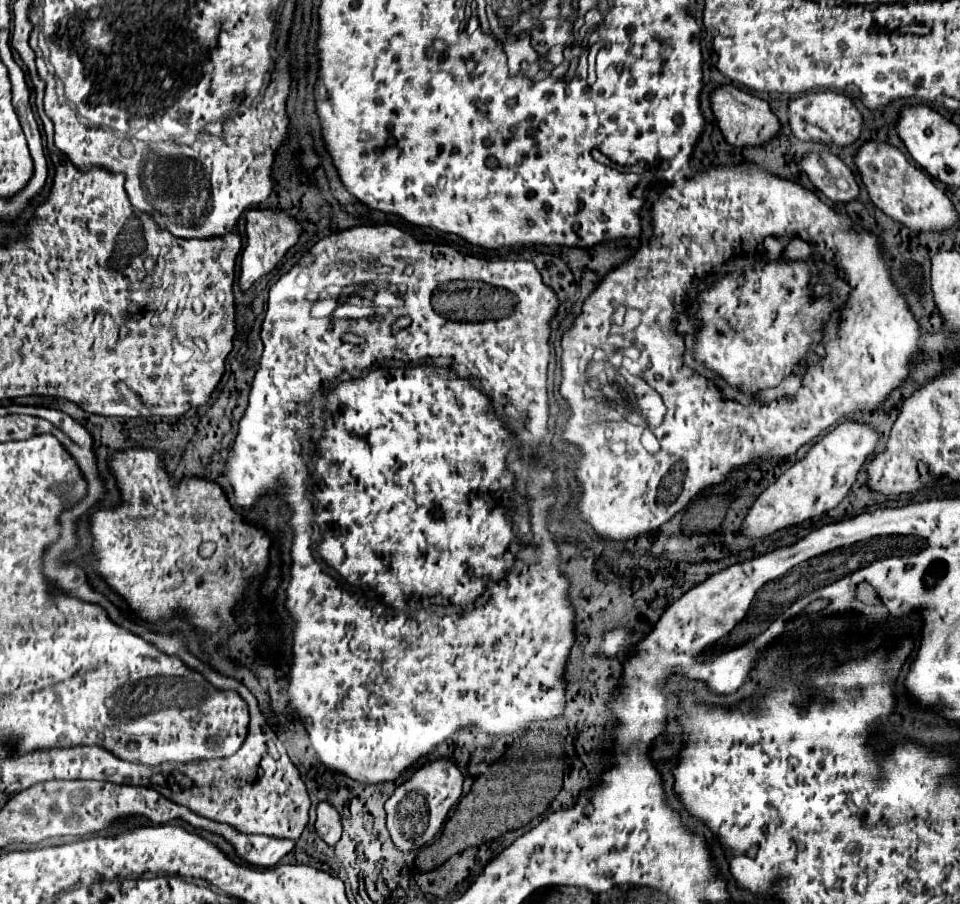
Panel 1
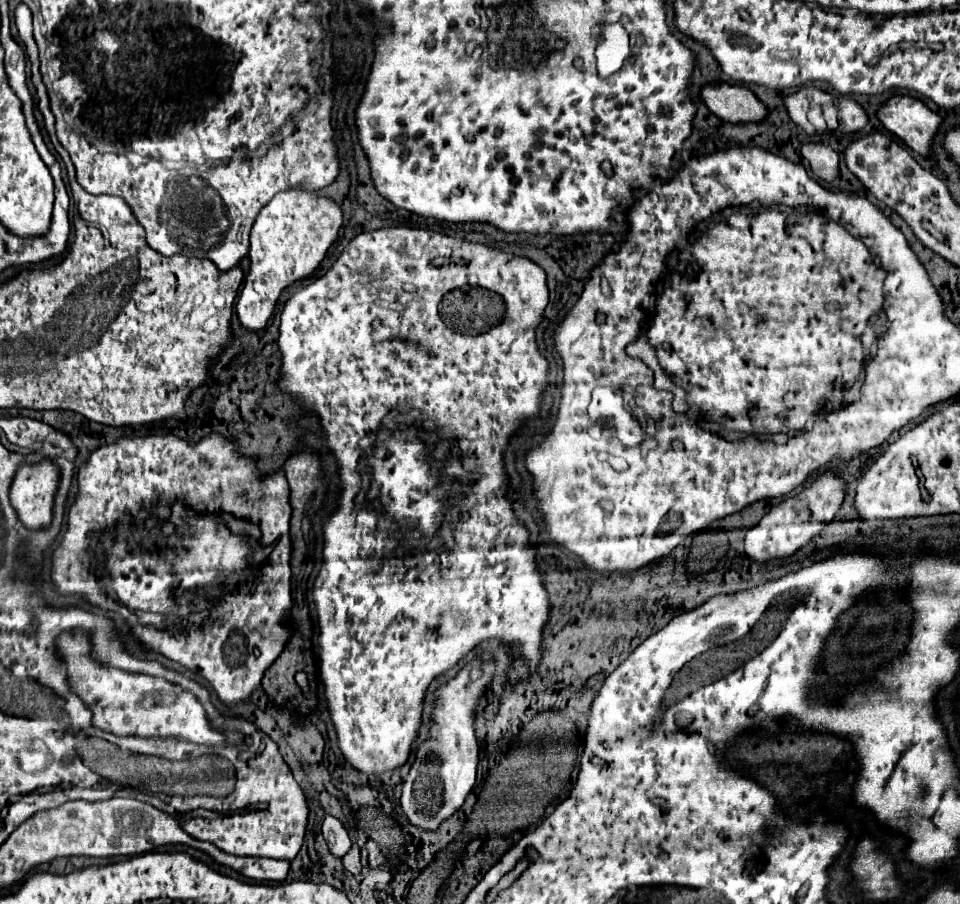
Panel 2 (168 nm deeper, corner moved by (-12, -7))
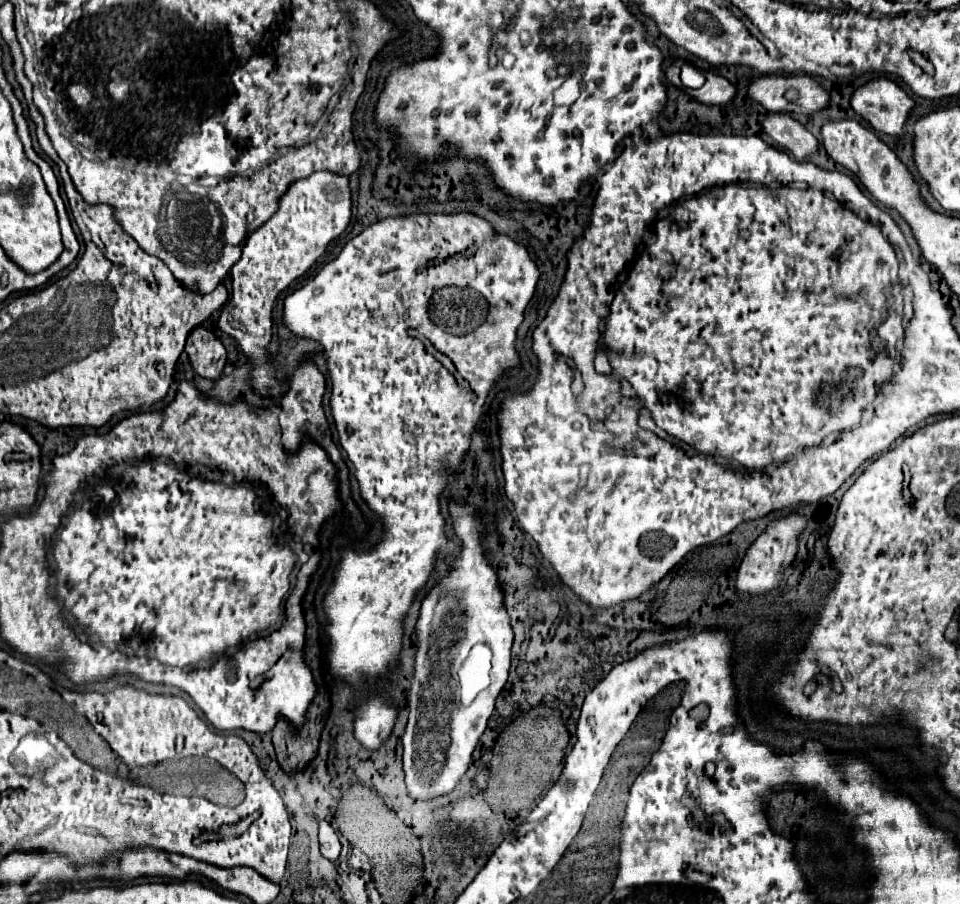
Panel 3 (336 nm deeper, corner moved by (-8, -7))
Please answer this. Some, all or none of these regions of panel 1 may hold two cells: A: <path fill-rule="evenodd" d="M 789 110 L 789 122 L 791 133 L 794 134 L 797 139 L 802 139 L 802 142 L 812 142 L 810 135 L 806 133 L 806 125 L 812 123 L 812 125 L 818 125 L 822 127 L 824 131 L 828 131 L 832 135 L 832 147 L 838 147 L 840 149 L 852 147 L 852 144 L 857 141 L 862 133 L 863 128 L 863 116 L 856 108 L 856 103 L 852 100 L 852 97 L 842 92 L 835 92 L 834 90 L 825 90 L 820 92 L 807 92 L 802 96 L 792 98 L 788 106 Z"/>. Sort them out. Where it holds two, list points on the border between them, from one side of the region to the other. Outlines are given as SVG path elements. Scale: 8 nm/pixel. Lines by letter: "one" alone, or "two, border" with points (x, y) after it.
A: one

